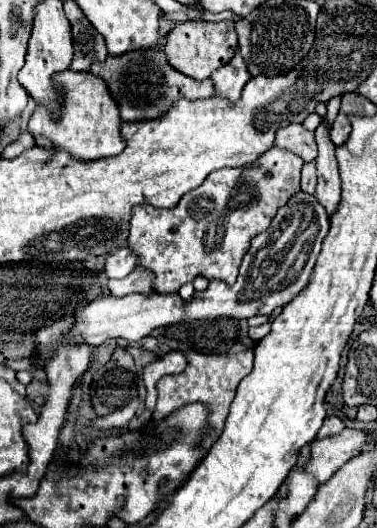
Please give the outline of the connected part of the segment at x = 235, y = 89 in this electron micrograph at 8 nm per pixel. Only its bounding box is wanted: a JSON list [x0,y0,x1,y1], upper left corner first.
[210,49,250,101]

